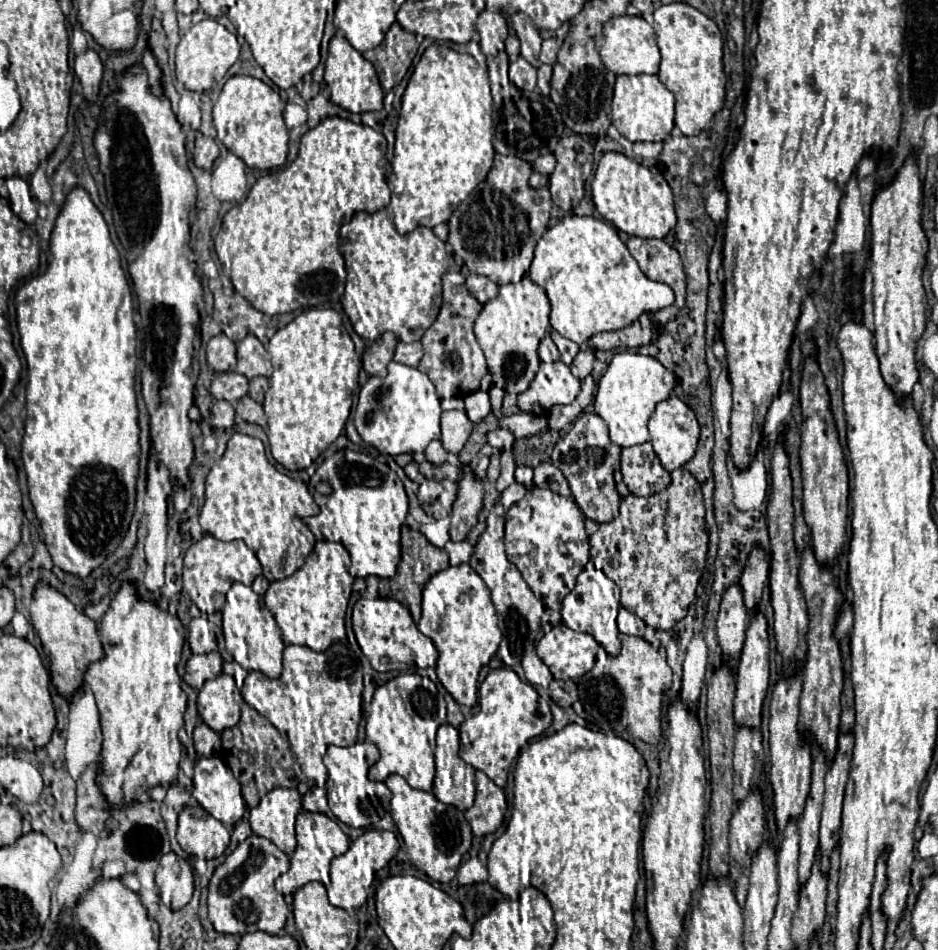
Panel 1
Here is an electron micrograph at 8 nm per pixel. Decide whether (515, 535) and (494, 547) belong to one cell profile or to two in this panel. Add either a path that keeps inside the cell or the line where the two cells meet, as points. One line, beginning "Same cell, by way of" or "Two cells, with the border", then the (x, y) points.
Two cells, with the border (529, 490), (527, 496), (524, 496), (523, 500), (512, 504), (506, 514), (504, 544), (508, 560), (516, 565), (530, 590)

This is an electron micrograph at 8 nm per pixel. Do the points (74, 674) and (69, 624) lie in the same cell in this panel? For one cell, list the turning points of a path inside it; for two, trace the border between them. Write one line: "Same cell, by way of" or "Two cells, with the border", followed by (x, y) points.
Same cell, by way of (71, 663)

